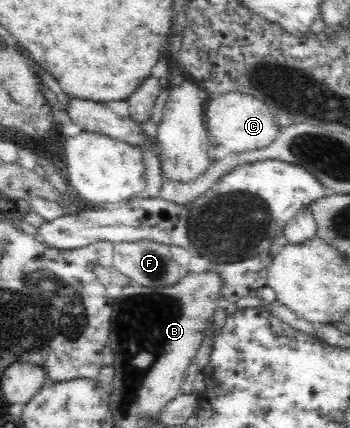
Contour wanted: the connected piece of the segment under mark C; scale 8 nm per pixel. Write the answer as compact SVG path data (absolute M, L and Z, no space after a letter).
M234 92L214 95L212 99L208 99L204 110L203 117L208 135L212 135L218 145L224 145L228 151L234 153L265 148L276 139L280 131L280 125L268 106L251 95Z

